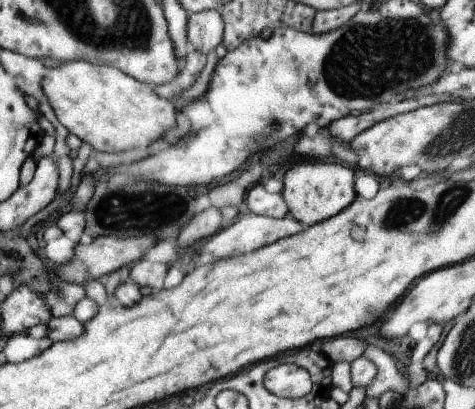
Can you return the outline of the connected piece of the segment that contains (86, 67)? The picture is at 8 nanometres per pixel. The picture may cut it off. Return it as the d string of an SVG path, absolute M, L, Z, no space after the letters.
M217 50L209 52L205 68L194 85L171 100L167 100L156 93L157 85L141 82L115 67L94 65L84 60L67 61L61 66L57 66L57 68L47 68L47 72L43 74L41 88L43 88L43 94L47 96L44 99L49 100L49 104L53 106L57 120L71 134L78 136L82 142L87 142L97 152L125 152L125 150L131 150L131 148L145 148L153 140L160 139L166 131L176 127L175 118L169 116L167 112L173 111L174 103L178 98L200 97L207 90L208 81L210 81L212 72L216 67L217 58Z

